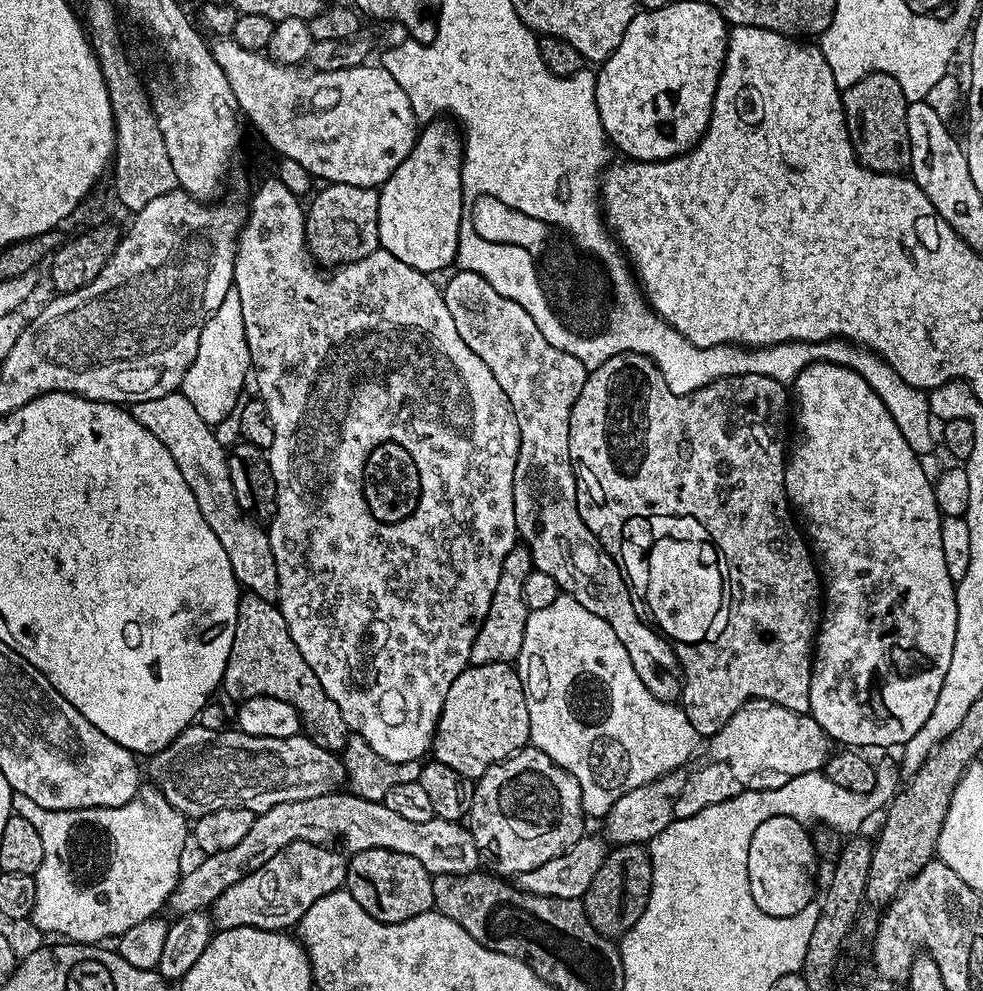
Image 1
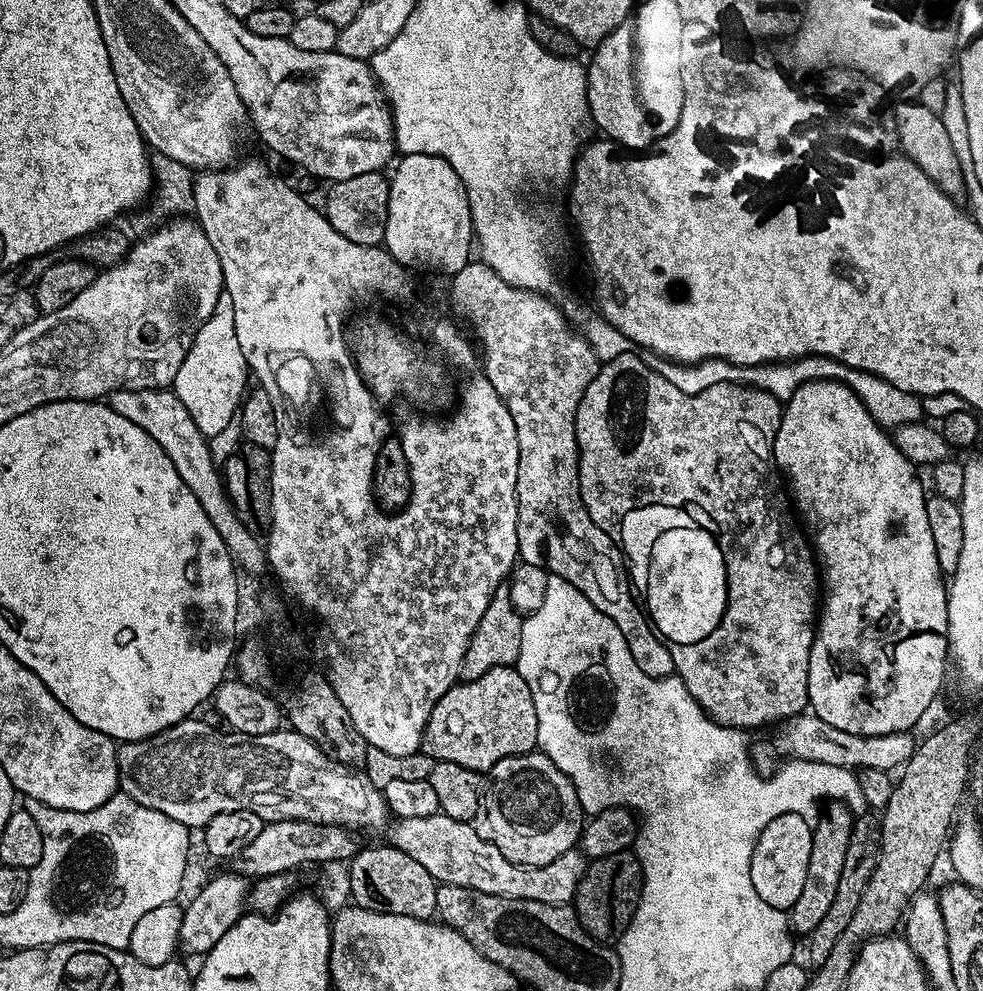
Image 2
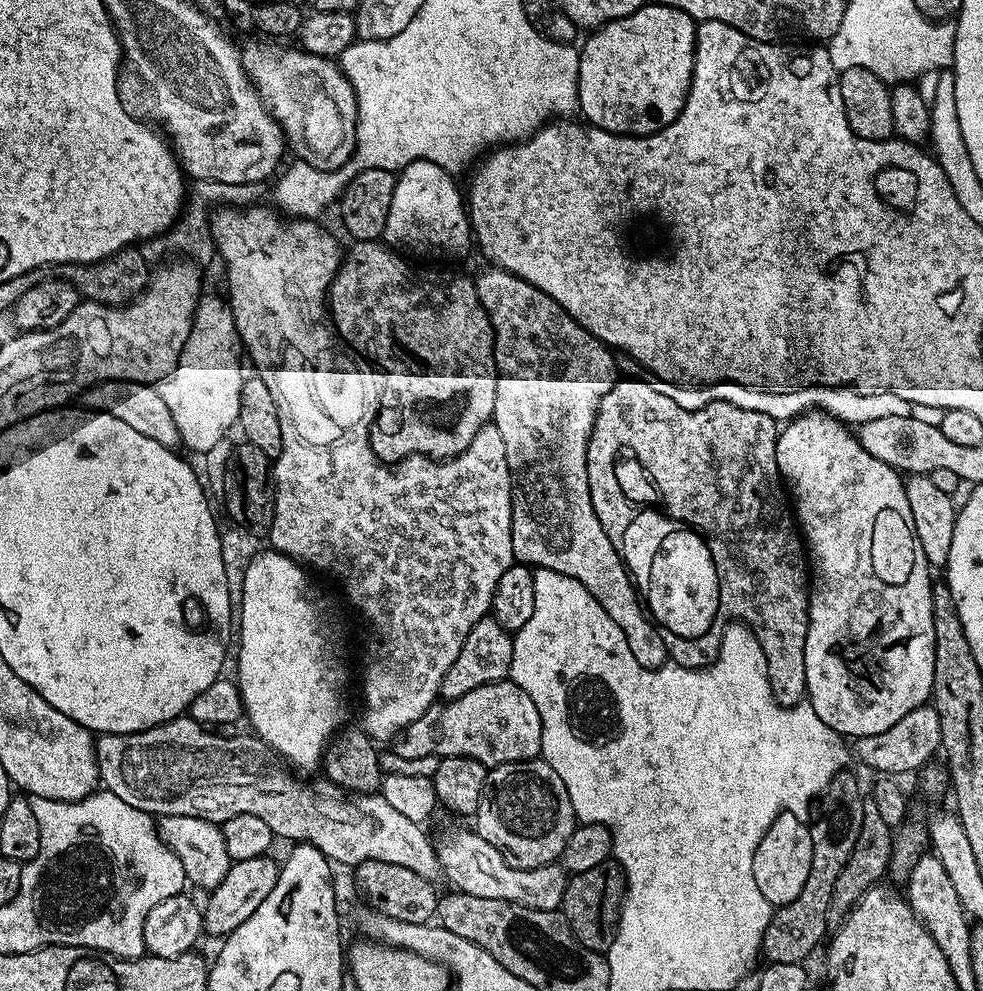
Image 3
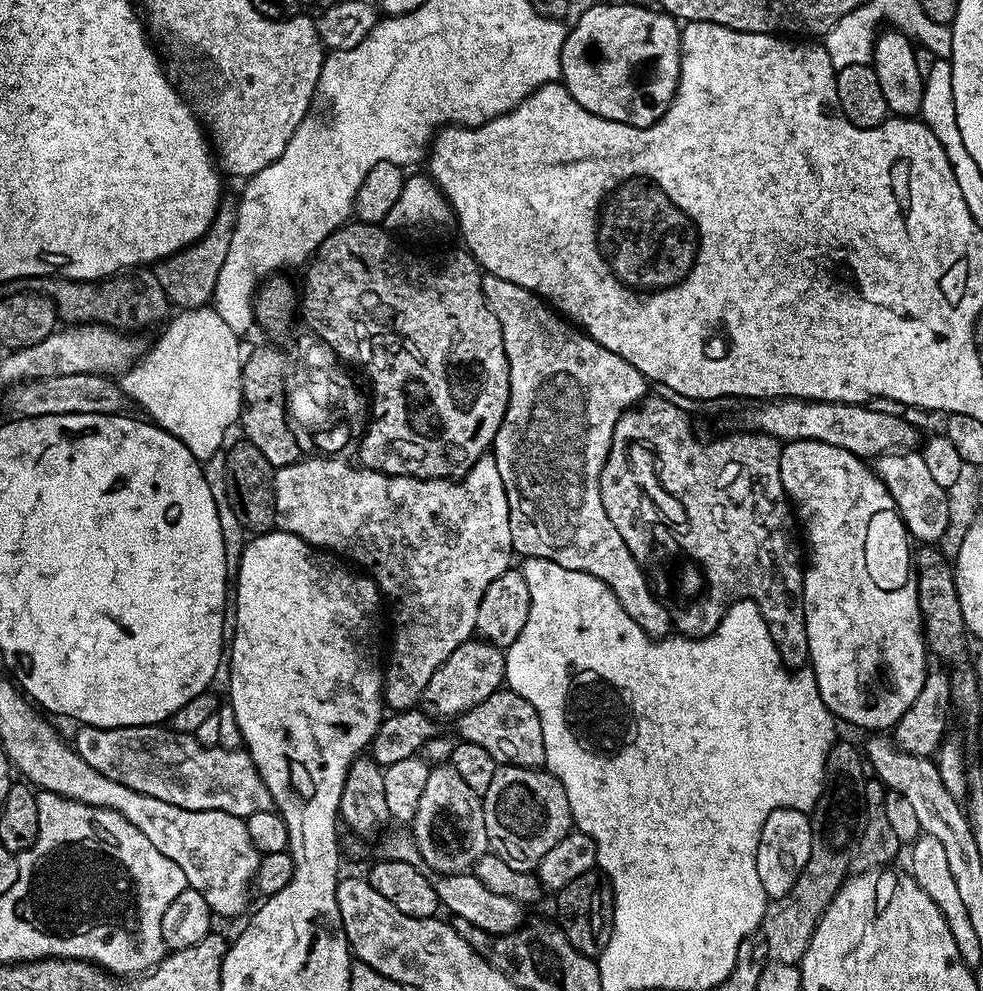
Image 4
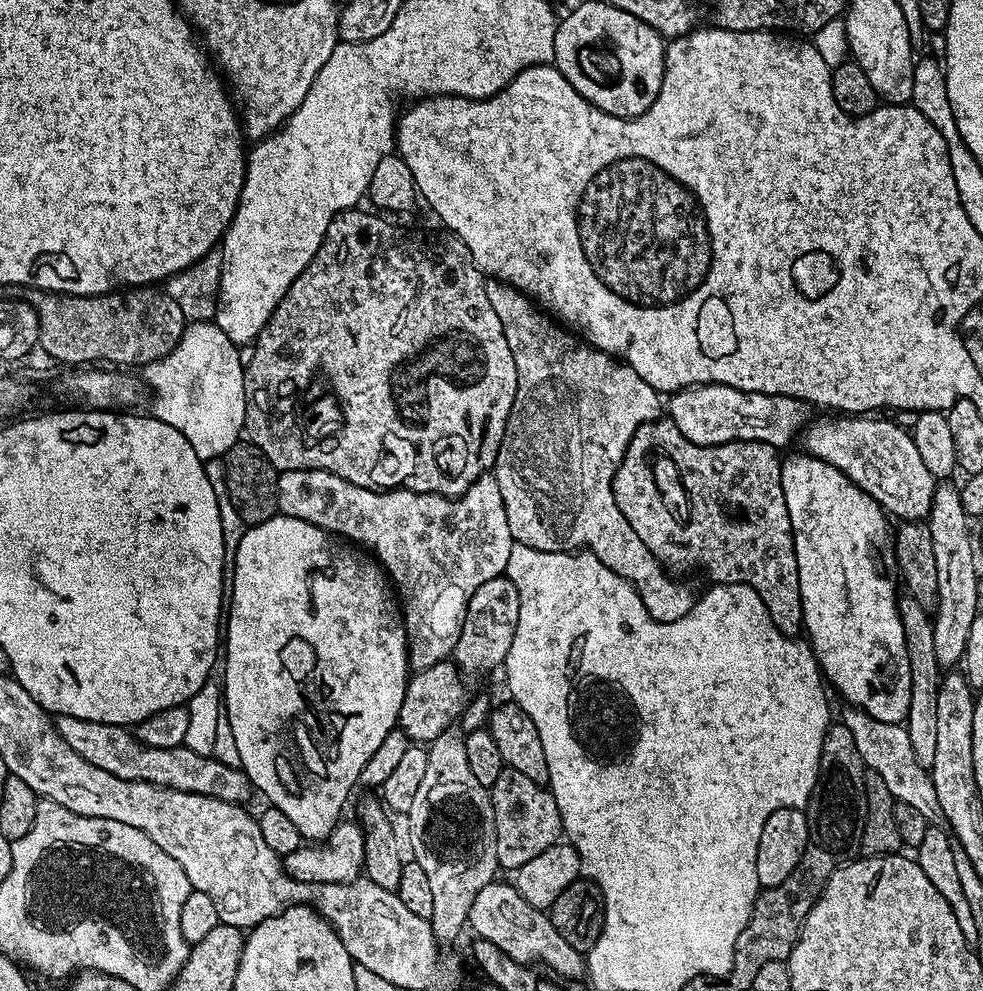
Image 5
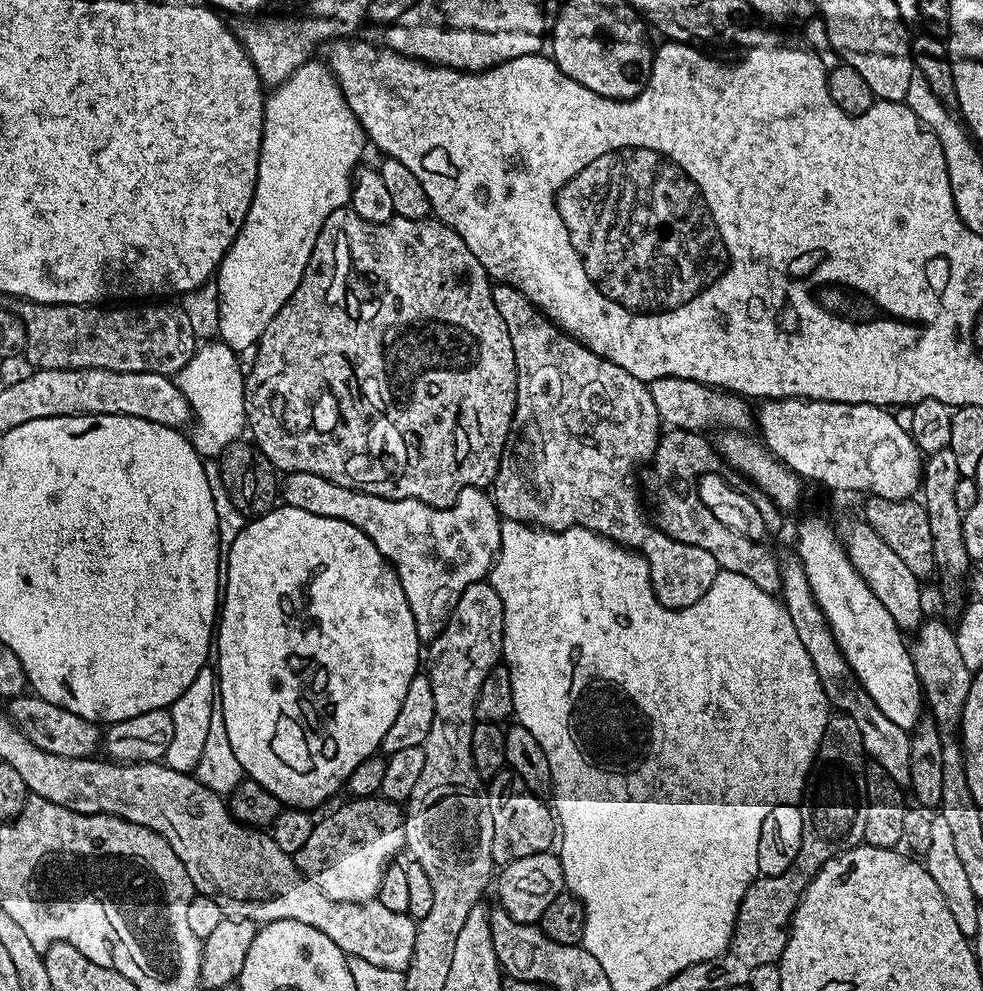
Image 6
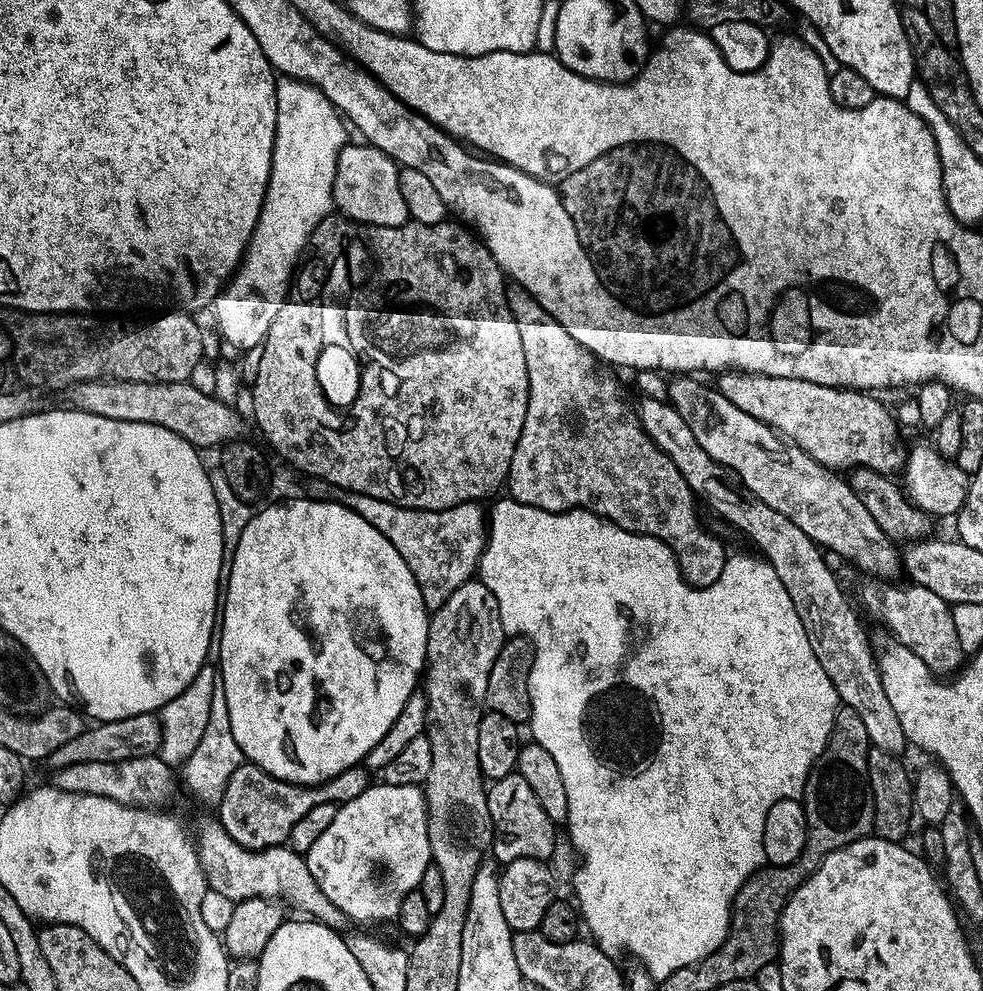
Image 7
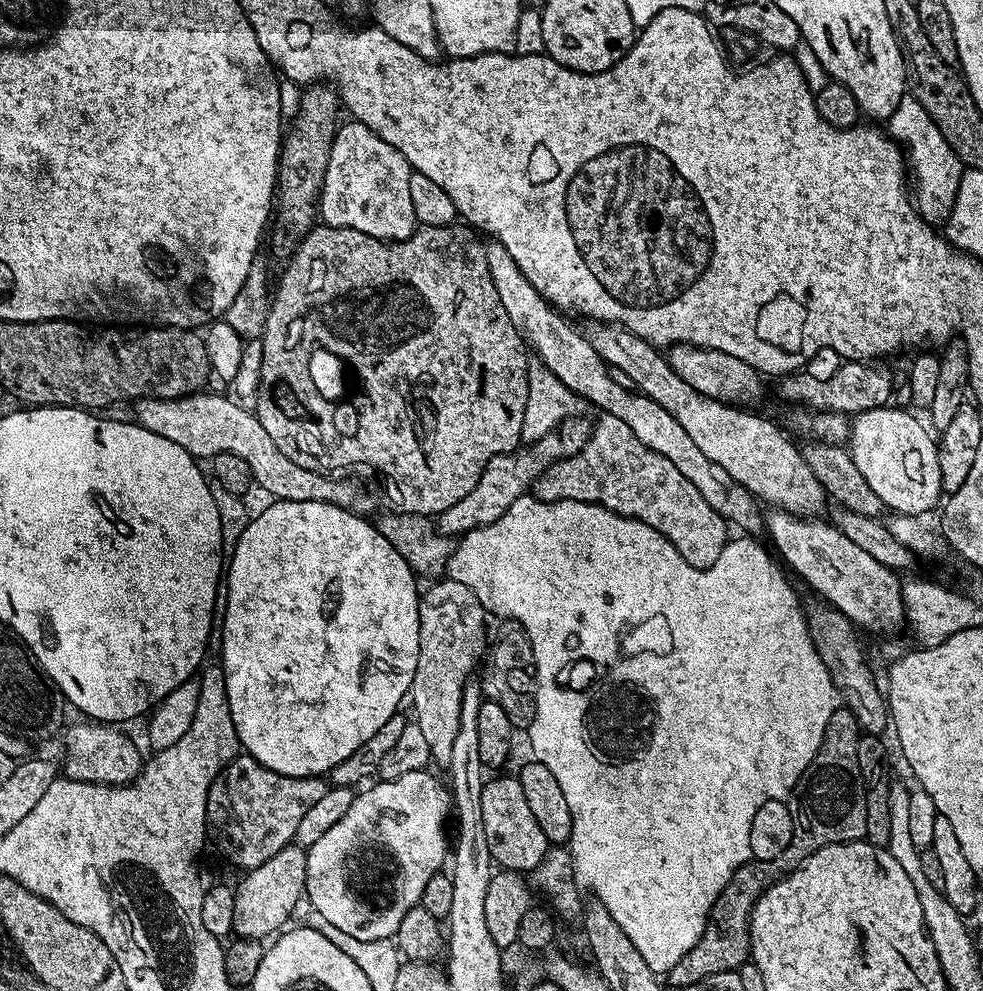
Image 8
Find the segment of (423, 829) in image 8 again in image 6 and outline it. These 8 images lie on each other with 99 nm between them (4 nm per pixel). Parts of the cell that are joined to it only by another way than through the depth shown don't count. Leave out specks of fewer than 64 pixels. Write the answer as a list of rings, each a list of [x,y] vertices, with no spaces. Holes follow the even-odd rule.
[[[352,798],[349,804],[341,806],[337,812],[332,812],[324,821],[313,827],[310,838],[306,838],[306,846],[294,853],[297,868],[322,894],[334,898],[338,902],[354,902],[364,904],[375,900],[380,895],[382,878],[388,865],[397,859],[401,851],[405,851],[404,842],[404,812],[399,803],[383,798]]]

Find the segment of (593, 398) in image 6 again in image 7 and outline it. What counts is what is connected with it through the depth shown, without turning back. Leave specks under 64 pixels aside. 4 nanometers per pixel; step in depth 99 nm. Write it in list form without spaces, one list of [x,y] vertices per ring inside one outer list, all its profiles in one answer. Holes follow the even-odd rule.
[[[512,286],[507,289],[506,295],[508,312],[514,318],[522,338],[528,375],[526,422],[522,422],[522,434],[508,467],[507,495],[518,503],[546,512],[569,512],[572,508],[584,508],[622,530],[653,536],[672,549],[676,565],[687,584],[693,588],[705,588],[713,584],[724,569],[726,551],[710,533],[700,529],[696,512],[692,509],[692,491],[682,478],[678,466],[674,466],[667,454],[660,451],[645,434],[637,413],[628,409],[619,390],[610,381],[595,376],[588,369],[590,353],[574,342],[574,338],[566,334],[564,327],[529,292]]]

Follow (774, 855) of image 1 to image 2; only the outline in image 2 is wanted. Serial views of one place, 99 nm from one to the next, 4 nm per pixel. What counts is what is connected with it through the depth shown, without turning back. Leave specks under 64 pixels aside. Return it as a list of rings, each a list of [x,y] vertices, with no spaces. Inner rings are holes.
[[[791,812],[774,818],[774,822],[762,830],[754,846],[754,858],[750,862],[750,882],[754,882],[758,898],[762,898],[769,908],[791,910],[794,902],[798,902],[806,874],[810,870],[812,829],[813,825],[809,821]]]

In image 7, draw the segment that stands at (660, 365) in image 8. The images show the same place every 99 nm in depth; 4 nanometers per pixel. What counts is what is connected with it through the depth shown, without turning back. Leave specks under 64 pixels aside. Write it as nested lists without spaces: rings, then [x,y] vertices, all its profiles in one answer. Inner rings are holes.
[[[678,374],[674,377],[671,377],[667,381],[667,399],[672,408],[676,409],[678,414],[682,417],[682,420],[686,422],[686,426],[689,427],[691,434],[694,436],[694,440],[698,442],[699,448],[706,451],[712,461],[714,461],[721,468],[727,470],[729,473],[732,473],[737,481],[743,486],[743,489],[753,498],[758,501],[763,502],[766,506],[770,506],[770,510],[778,510],[778,514],[782,514],[782,518],[788,518],[790,522],[794,522],[794,526],[798,526],[798,530],[802,530],[802,534],[806,534],[806,538],[810,538],[812,543],[819,546],[821,549],[833,552],[836,556],[841,556],[844,560],[849,560],[856,568],[861,568],[864,572],[869,572],[872,576],[888,576],[884,578],[892,578],[892,576],[897,571],[901,571],[902,564],[898,559],[897,553],[896,556],[892,553],[893,545],[888,543],[885,540],[884,531],[878,526],[878,522],[874,522],[874,518],[870,518],[870,514],[867,513],[866,508],[862,506],[862,502],[858,502],[858,498],[848,486],[848,481],[843,475],[837,474],[831,468],[824,468],[818,461],[814,458],[810,458],[810,454],[806,454],[801,451],[800,448],[793,448],[787,440],[781,438],[779,433],[773,431],[772,428],[766,427],[764,423],[752,418],[750,414],[738,410],[731,402],[728,402],[724,396],[722,396],[717,389],[713,387],[706,387],[702,383],[696,381],[695,377],[692,377],[688,374]]]

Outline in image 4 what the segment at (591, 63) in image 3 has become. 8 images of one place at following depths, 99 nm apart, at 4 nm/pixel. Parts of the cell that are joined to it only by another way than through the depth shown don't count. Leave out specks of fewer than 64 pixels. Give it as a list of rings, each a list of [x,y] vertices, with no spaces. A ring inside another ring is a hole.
[[[592,4],[577,18],[576,25],[571,25],[568,28],[568,37],[562,48],[562,70],[560,74],[564,87],[568,89],[568,92],[574,98],[574,102],[578,102],[578,106],[590,110],[590,114],[598,114],[607,120],[622,122],[623,124],[638,126],[639,128],[645,128],[654,122],[658,122],[662,118],[662,114],[666,114],[666,110],[674,98],[676,87],[680,81],[681,25],[675,16],[670,16],[663,10],[653,8],[643,8],[640,4]]]

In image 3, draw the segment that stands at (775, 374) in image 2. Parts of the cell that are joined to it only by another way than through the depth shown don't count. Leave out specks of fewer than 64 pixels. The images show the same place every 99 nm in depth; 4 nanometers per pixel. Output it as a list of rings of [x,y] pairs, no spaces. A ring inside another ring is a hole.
[[[724,380],[721,384],[707,384],[703,387],[708,400],[730,402],[742,406],[742,410],[754,410],[758,414],[770,414],[778,422],[787,422],[801,416],[803,412],[829,412],[837,420],[844,421],[849,426],[859,426],[877,418],[906,418],[913,416],[921,422],[939,424],[942,410],[938,406],[912,405],[893,392],[877,392],[865,394],[854,388],[826,388],[823,385],[797,386],[787,390],[769,390],[752,388],[749,384],[735,384],[733,380]]]

